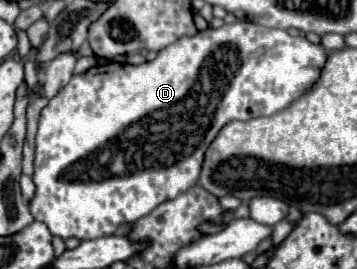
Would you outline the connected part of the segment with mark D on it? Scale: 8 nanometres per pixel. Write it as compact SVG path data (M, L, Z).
M238 20L232 24L224 24L222 28L208 28L204 32L198 32L196 36L184 36L178 42L164 48L162 52L158 52L158 56L152 62L144 62L140 66L104 62L104 64L96 64L84 74L72 76L70 82L54 98L50 98L48 106L44 106L40 112L38 134L36 134L36 154L34 154L34 176L32 176L36 192L34 192L34 198L30 200L32 216L44 222L48 230L52 232L52 236L60 236L62 240L68 240L68 238L92 240L92 238L114 234L120 224L134 224L138 218L148 216L158 204L174 200L178 194L186 192L198 182L204 152L228 122L232 120L244 122L258 116L272 116L288 108L294 100L298 100L302 94L310 92L316 86L320 72L326 64L326 58L328 58L328 52L324 50L324 46L312 44L304 36L290 36L286 30L266 28L260 24Z

